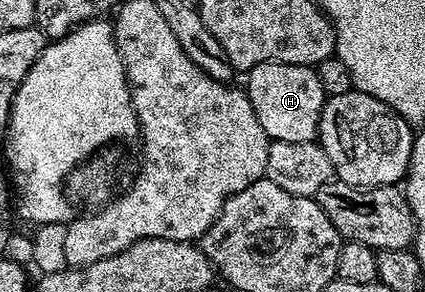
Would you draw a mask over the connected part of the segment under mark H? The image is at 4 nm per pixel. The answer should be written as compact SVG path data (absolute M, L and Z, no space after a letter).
M263 61L247 70L246 77L250 107L254 107L254 115L258 115L258 123L262 123L262 131L266 131L269 142L306 143L317 140L326 94L313 66Z

